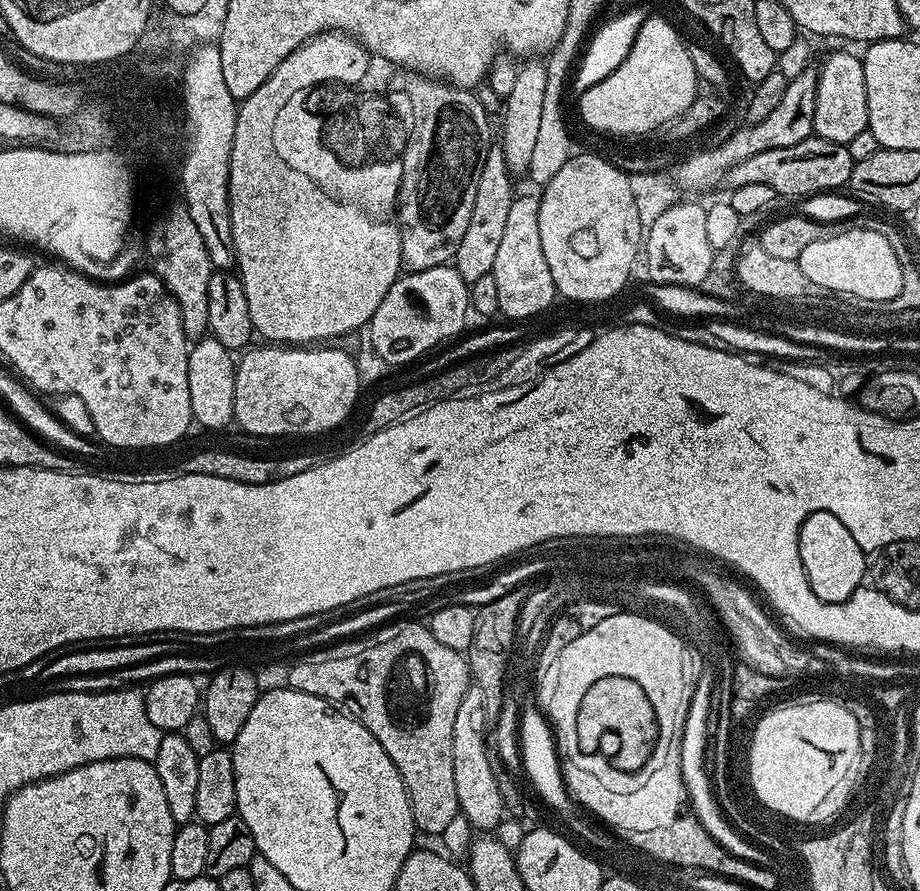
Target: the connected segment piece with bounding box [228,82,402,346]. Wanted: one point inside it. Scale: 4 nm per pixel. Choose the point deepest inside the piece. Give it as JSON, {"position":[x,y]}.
{"position":[311,270]}

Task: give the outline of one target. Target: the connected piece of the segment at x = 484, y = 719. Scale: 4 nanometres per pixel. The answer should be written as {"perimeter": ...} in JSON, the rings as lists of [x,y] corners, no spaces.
{"perimeter":[[[469,686],[454,717],[454,786],[458,790],[458,806],[476,830],[496,830],[506,815],[502,790],[498,790],[496,768],[490,755],[490,706],[482,690]]]}

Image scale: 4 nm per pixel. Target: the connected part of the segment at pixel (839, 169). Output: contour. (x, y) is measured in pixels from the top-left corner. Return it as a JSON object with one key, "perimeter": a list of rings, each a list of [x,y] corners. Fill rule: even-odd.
{"perimeter":[[[818,135],[798,142],[798,146],[782,146],[774,150],[762,150],[762,154],[754,154],[738,162],[724,175],[723,183],[729,189],[738,186],[750,186],[758,182],[761,186],[770,186],[777,197],[783,196],[816,196],[819,192],[832,192],[835,188],[843,189],[852,173],[852,160],[847,147],[843,144],[826,142]]]}

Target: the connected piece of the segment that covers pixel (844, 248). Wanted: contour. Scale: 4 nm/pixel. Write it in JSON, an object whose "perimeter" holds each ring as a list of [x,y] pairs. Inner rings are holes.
{"perimeter":[[[854,226],[846,234],[834,238],[822,238],[806,246],[798,261],[802,274],[824,288],[825,293],[841,292],[844,298],[856,296],[861,302],[894,299],[903,289],[902,266],[888,240],[882,240],[869,226]]]}

